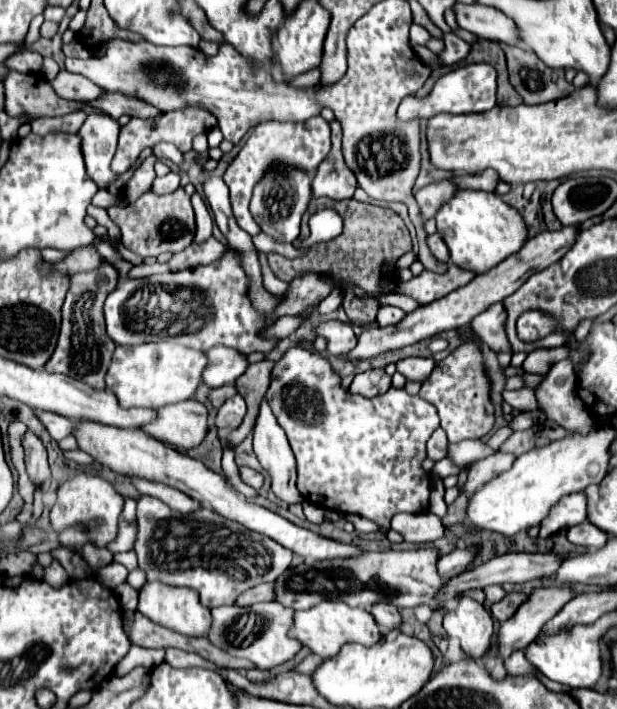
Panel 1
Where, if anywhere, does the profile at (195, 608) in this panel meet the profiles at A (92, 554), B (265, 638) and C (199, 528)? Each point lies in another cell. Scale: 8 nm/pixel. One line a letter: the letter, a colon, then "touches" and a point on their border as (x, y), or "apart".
A: apart
B: touches (211, 623)
C: touches (182, 586)

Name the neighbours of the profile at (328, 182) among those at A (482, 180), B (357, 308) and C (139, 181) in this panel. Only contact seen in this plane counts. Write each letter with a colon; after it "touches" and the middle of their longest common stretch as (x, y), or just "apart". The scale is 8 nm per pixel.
A: apart
B: touches (333, 199)
C: apart

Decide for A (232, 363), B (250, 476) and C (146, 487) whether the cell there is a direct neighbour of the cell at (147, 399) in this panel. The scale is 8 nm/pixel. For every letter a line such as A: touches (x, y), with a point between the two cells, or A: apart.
A: touches (206, 367)
B: apart
C: apart

